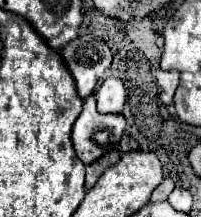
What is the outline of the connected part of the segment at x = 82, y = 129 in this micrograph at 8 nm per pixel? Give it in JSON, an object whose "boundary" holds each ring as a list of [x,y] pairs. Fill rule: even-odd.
{"boundary":[[[89,96],[83,102],[83,112],[73,126],[73,146],[77,156],[85,164],[95,162],[105,152],[113,150],[119,144],[123,130],[125,130],[123,114],[107,114],[107,116],[99,114],[95,108],[95,98]],[[97,132],[109,132],[109,140],[105,144],[99,144],[95,140]]]}

